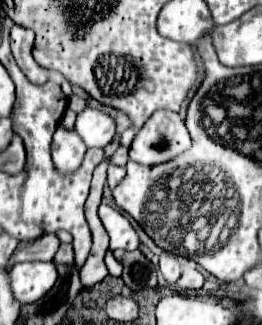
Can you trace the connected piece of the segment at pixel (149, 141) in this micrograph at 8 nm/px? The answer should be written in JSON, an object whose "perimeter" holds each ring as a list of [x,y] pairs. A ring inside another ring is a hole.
{"perimeter":[[[156,111],[130,145],[130,159],[140,165],[160,165],[190,149],[184,119],[174,111]]]}

